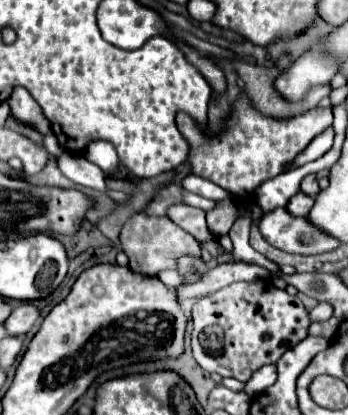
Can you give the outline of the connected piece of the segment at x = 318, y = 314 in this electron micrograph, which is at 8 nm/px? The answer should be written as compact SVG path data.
M318 304L314 310L310 310L310 320L312 322L326 322L332 316L332 310L328 308L328 304Z

